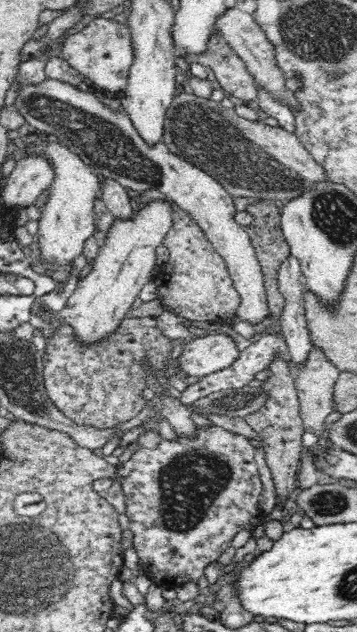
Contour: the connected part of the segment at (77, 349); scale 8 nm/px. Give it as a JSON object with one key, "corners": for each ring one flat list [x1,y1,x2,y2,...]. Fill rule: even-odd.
{"corners":[[150,317,126,318,108,338,94,344,84,344,76,338,73,327,60,320,55,333,45,337,45,343,42,377,50,403,75,424,98,429,112,428,142,411,147,402,142,398,146,382,138,361,147,357,151,369,162,373,164,367,169,367,173,351,173,340,164,337]]}

